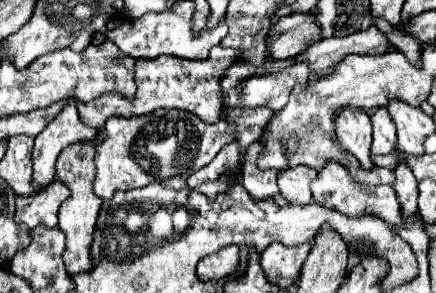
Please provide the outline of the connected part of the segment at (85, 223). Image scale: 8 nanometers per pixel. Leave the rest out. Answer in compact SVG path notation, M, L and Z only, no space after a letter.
M77 142L67 146L55 164L55 176L59 182L67 184L67 188L71 190L71 196L61 204L59 208L59 228L65 232L67 236L67 248L63 252L63 260L65 260L65 268L67 274L73 276L77 272L85 272L91 270L91 256L89 256L89 246L91 246L91 236L95 230L95 222L97 222L97 214L101 208L101 198L93 194L93 176L95 176L95 164L93 164L93 156L95 156L95 144L93 142Z

